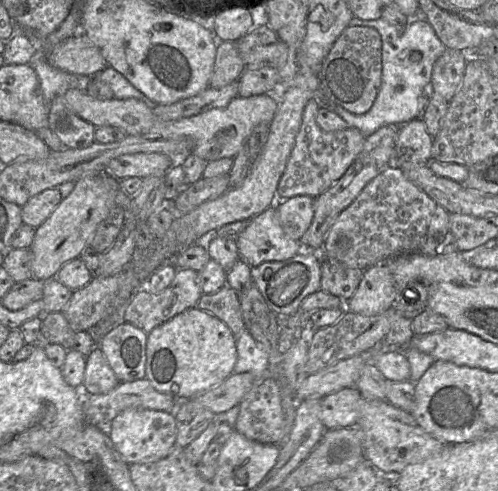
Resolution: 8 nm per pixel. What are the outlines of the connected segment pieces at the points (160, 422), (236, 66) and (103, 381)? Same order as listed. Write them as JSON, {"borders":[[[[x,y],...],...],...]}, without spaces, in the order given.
{"borders":[[[[126,409],[111,421],[107,433],[127,464],[150,463],[166,457],[175,446],[176,421],[172,413],[151,409]]],[[[219,42],[209,85],[212,88],[229,85],[237,81],[245,69],[236,42]]],[[[95,346],[86,355],[82,391],[91,394],[105,394],[119,383],[100,347]]]]}

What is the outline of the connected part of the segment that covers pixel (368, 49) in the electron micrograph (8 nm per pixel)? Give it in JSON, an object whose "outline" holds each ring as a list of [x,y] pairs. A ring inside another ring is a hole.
{"outline":[[[347,26],[333,43],[318,74],[319,89],[328,101],[355,115],[372,107],[381,86],[382,58],[379,33],[365,26]]]}

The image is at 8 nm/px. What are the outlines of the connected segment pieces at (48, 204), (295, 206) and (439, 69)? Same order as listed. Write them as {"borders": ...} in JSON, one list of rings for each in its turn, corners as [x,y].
{"borders":[[[[57,188],[44,190],[31,197],[21,207],[23,224],[34,229],[42,225],[62,201],[61,194]]],[[[295,196],[283,199],[276,208],[278,221],[290,238],[300,241],[310,227],[314,216],[314,200],[309,196]]],[[[446,49],[433,65],[431,76],[433,93],[449,102],[462,83],[466,62],[461,51]]]]}

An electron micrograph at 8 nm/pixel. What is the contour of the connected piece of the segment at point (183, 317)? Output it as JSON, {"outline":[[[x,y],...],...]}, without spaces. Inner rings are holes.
{"outline":[[[197,306],[189,308],[170,320],[152,329],[147,335],[146,343],[146,361],[145,361],[145,378],[148,379],[153,387],[162,393],[168,394],[177,400],[189,400],[190,398],[203,393],[217,385],[233,373],[234,365],[237,361],[237,351],[235,337],[229,327],[213,314],[199,309]]]}

